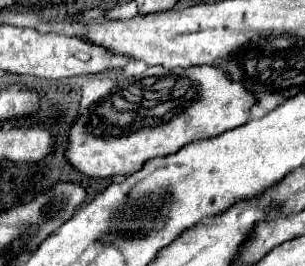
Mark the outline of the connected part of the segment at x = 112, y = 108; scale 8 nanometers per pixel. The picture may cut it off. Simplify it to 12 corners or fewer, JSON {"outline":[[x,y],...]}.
{"outline":[[149,67],[77,117],[65,157],[89,177],[247,123],[227,71]]}

